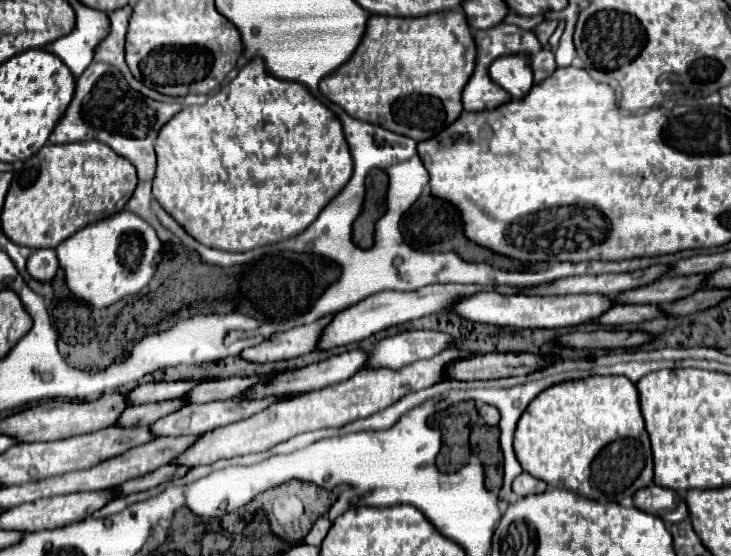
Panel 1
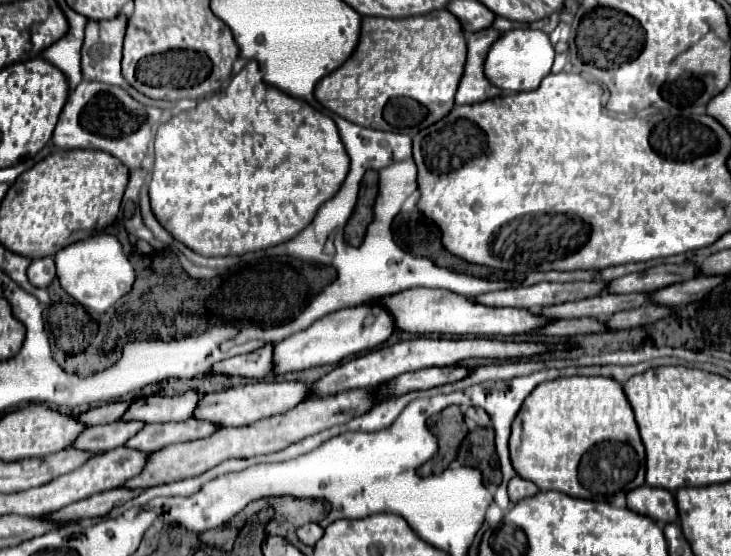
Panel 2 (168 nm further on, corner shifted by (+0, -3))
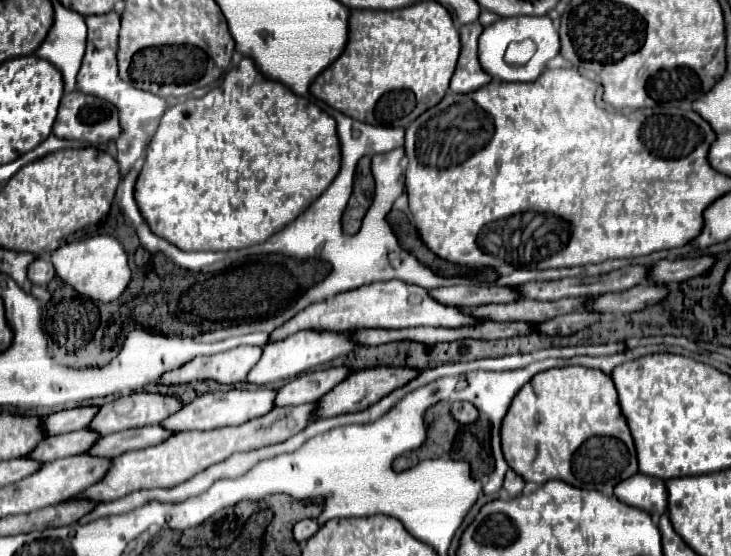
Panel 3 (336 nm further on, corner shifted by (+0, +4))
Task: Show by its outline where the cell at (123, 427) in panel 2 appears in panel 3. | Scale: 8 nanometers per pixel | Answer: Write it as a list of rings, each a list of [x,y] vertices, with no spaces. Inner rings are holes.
[[[75,430],[71,434],[59,434],[57,438],[45,438],[41,440],[29,454],[27,458],[35,462],[53,462],[57,458],[67,458],[75,456],[81,452],[87,452],[89,446],[99,438],[99,434],[93,434],[93,430]]]

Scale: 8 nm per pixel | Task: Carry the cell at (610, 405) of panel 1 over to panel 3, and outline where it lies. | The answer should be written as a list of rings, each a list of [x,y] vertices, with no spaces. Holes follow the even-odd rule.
[[[567,366],[535,374],[523,386],[523,390],[515,394],[509,412],[503,418],[501,446],[509,468],[513,468],[523,480],[535,484],[543,484],[547,480],[563,480],[577,488],[611,494],[617,482],[637,474],[637,454],[625,416],[619,410],[615,384],[611,382],[611,376],[593,368]]]

